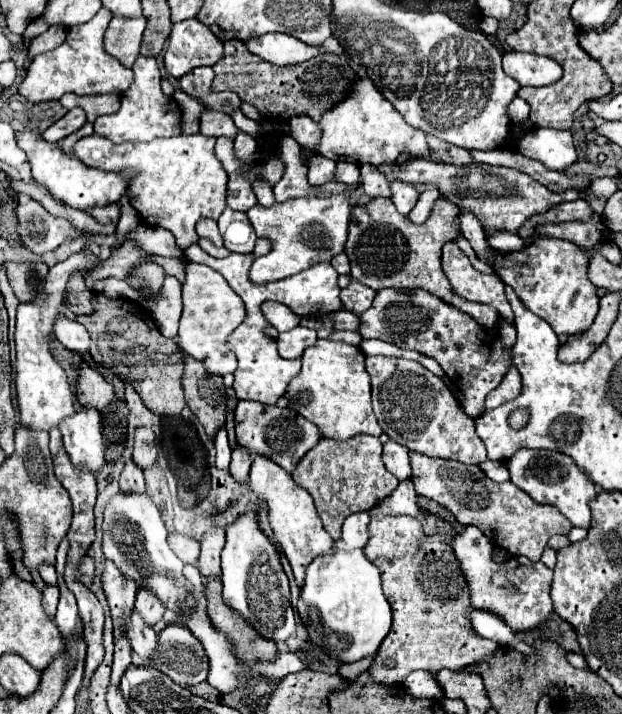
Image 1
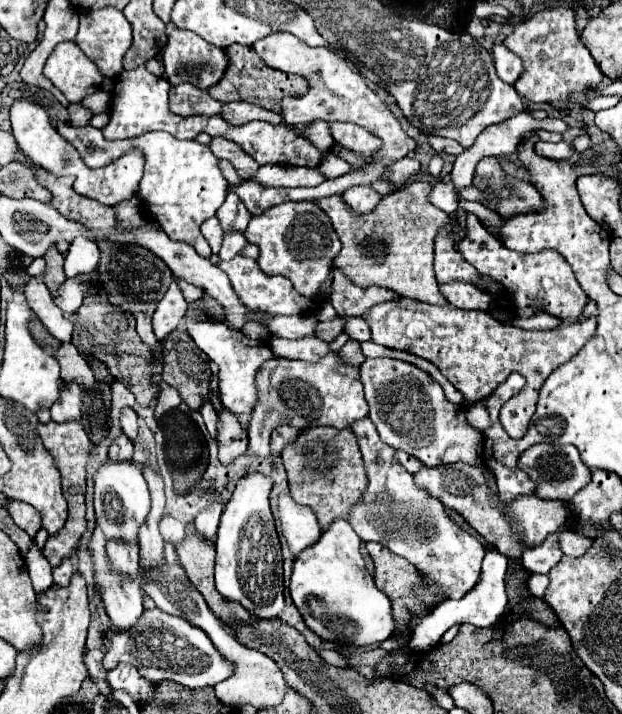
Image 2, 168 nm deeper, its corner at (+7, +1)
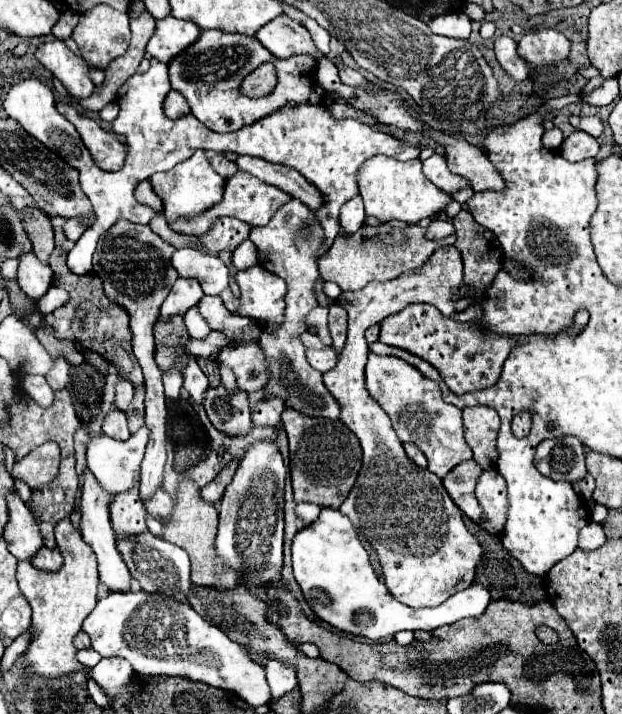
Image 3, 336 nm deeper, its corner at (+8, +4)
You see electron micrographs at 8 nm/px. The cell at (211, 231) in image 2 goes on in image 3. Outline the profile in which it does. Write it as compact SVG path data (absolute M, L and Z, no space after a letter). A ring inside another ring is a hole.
M240 171L226 181L224 189L226 191L224 191L224 199L220 201L220 205L214 205L212 209L208 209L208 213L202 213L200 217L194 217L192 221L176 221L176 225L170 225L170 227L176 233L186 233L186 235L198 235L200 237L200 235L206 235L208 229L214 225L214 221L220 219L222 215L232 215L232 217L236 217L240 221L246 221L250 227L266 225L272 219L272 215L276 213L276 209L290 199L290 195L280 191L278 187L262 183L256 177L252 177L248 173L240 173Z

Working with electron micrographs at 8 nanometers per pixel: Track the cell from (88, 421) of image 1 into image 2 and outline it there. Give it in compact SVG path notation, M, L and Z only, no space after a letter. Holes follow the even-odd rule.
M63 384L61 386L61 396L57 404L51 408L51 418L55 422L67 422L67 420L81 420L81 394L83 390L79 384Z

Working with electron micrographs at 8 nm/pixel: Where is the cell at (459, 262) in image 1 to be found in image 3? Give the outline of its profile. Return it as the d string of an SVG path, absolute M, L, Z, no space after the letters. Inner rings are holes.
M434 219L426 229L426 235L432 241L442 241L452 233L454 233L454 225L450 221L442 221L442 219Z

